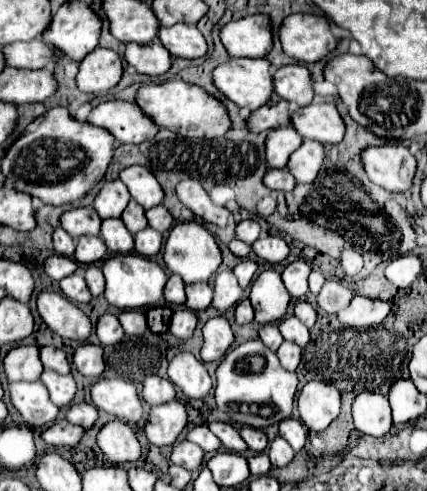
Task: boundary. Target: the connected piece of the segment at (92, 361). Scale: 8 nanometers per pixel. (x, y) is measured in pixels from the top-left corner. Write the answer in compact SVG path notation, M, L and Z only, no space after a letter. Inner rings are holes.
M84 343L74 351L74 365L76 369L84 375L84 377L100 377L106 369L104 363L104 353L100 345L92 345L92 343Z

